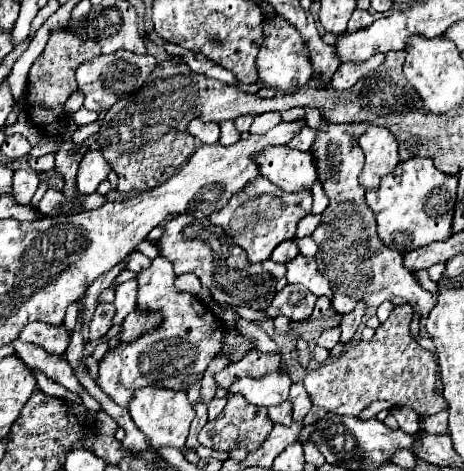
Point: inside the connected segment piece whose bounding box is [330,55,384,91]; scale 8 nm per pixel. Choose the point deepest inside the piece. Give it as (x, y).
(349, 73)

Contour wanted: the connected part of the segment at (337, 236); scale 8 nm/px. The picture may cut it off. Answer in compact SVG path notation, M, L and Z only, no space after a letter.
M326 125L328 131L318 131L312 153L316 155L318 175L322 179L324 191L330 197L330 205L322 213L322 225L312 233L312 237L320 245L320 251L314 257L318 269L330 281L334 291L332 309L346 315L354 311L358 301L364 301L368 307L378 307L384 301L392 301L394 305L408 303L414 307L416 313L428 315L436 303L436 295L422 289L410 269L402 265L402 253L382 245L382 239L376 233L374 213L366 205L364 187L358 181L364 165L358 137L368 129L368 125Z

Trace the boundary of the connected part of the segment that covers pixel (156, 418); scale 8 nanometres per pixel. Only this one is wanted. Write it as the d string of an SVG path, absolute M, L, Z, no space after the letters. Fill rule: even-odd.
M146 387L140 389L138 393L134 393L130 405L128 405L130 417L136 423L136 427L150 439L154 449L160 447L178 447L182 449L188 437L188 429L190 423L194 419L194 407L190 405L186 391L172 391L172 389L164 389L164 387Z

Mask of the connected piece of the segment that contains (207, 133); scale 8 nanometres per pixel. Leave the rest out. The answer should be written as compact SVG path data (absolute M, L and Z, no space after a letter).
M194 117L194 121L188 125L188 133L198 137L202 143L218 143L220 129L214 121L198 121L198 117Z

